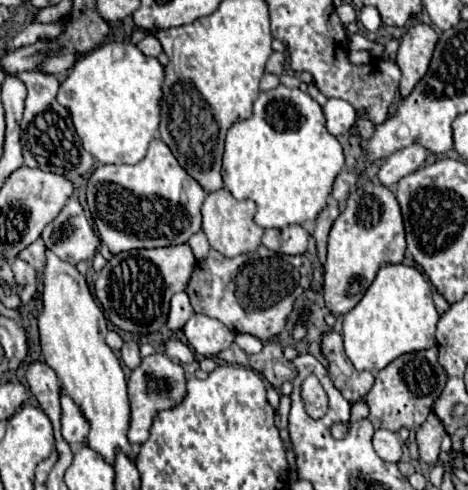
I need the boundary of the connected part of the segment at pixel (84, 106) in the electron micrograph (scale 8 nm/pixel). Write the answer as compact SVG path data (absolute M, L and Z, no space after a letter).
M108 41L82 59L74 63L68 71L68 77L60 83L58 103L70 111L72 123L76 127L78 137L82 139L84 149L98 161L98 163L128 163L134 165L144 159L148 143L158 133L160 123L160 99L162 99L162 81L164 81L164 67L158 63L156 57L146 57L136 45L124 41Z

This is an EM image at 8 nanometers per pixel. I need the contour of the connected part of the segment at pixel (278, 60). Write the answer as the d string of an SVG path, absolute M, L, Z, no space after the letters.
M272 53L268 63L266 63L266 71L274 73L274 75L282 75L282 71L284 71L284 53Z

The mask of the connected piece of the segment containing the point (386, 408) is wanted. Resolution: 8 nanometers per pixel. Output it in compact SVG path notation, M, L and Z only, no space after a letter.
M438 347L404 353L376 373L374 387L364 397L370 407L368 419L374 425L374 429L390 429L390 431L398 431L400 427L418 429L426 421L432 403L438 399L444 385L446 373L438 363Z

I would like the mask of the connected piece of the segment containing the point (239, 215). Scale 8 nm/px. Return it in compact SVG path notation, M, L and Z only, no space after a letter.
M218 189L216 193L208 193L202 205L202 217L204 217L202 229L208 237L210 247L222 253L224 257L236 257L240 253L254 251L262 239L262 227L258 227L252 219L254 213L256 213L254 201L250 199L238 201L232 197L232 193L228 193L228 189Z

